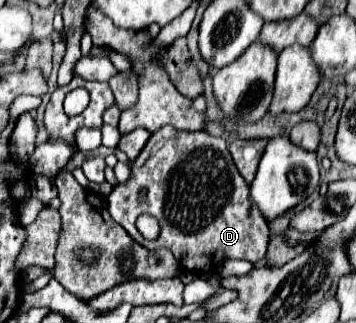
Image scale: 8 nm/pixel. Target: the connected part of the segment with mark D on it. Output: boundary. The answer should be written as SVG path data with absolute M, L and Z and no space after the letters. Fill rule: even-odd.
M174 130L174 134L168 140L156 140L156 132L154 132L146 144L154 144L154 146L146 146L144 152L140 154L150 154L150 156L144 162L142 158L136 158L132 162L130 178L126 182L116 184L108 196L110 216L118 224L122 224L136 242L144 244L150 250L168 248L180 264L196 264L196 270L198 272L202 270L202 274L208 272L210 268L216 270L226 258L242 258L256 264L266 256L266 248L270 240L268 222L262 220L262 216L258 216L254 208L250 208L248 184L238 174L230 158L226 140L216 138L206 130L194 130L194 132ZM140 188L148 190L148 198L144 202L136 200ZM140 214L150 214L160 222L160 236L156 240L146 240L136 230L136 218Z

